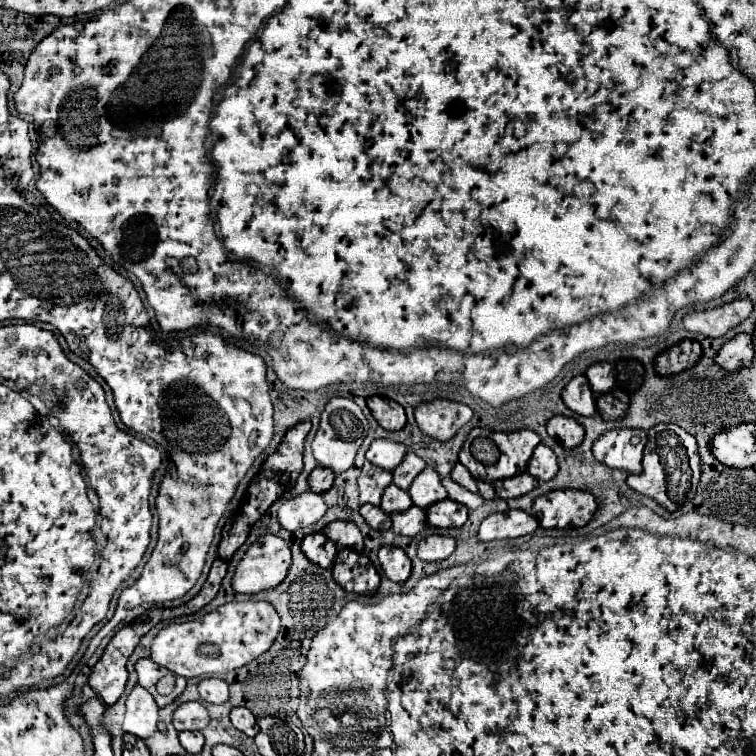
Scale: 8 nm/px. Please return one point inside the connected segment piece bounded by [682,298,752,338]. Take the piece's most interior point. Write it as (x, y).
(715, 322)

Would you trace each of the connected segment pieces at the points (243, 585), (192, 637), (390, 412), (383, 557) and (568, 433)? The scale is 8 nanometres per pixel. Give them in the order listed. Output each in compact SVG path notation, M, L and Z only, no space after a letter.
M274 534L260 536L236 566L232 588L240 594L256 594L278 586L290 568L290 548Z
M234 600L218 606L200 620L168 624L166 628L162 628L150 646L150 658L156 664L184 678L212 676L234 668L242 668L260 654L264 654L274 644L278 630L280 616L276 614L270 602Z
M370 396L366 400L372 416L378 420L378 424L384 430L398 430L406 424L406 414L404 408L390 398L382 398L382 396Z
M382 546L378 552L380 558L380 566L384 570L384 574L392 580L392 582L406 582L410 576L410 558L406 556L406 552L398 546Z
M552 416L546 422L546 428L548 428L548 434L556 438L564 448L578 446L584 436L584 428L574 418L568 418L568 416Z

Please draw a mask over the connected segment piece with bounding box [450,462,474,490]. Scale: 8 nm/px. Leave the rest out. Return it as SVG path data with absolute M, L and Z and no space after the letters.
M456 462L456 464L454 464L454 468L452 468L450 476L452 476L452 480L454 480L454 482L458 482L460 486L464 486L464 488L468 488L468 490L470 490L470 484L474 482L474 478L470 476L470 472L468 472L460 462Z

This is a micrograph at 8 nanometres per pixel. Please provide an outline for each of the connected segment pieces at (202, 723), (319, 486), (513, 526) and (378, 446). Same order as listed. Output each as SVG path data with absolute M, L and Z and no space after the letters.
M200 702L180 704L174 712L174 718L172 718L172 724L178 732L182 732L182 730L204 730L208 722L210 722L210 716Z
M318 466L312 470L312 474L308 476L308 484L310 484L310 490L318 492L318 494L324 494L332 482L334 482L334 472L330 468L324 468L324 466Z
M506 510L496 512L482 520L478 538L484 542L490 540L504 540L504 538L518 538L524 534L532 534L538 528L534 516L524 510Z
M374 440L366 452L366 458L372 462L372 464L378 464L380 468L386 468L386 470L394 470L402 458L406 454L406 446L400 444L400 442L392 442L392 440Z

